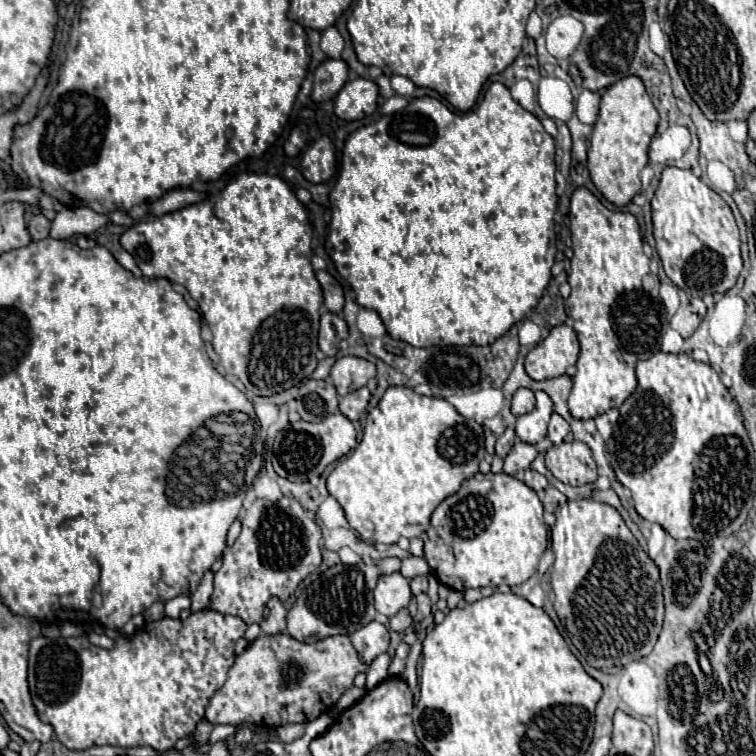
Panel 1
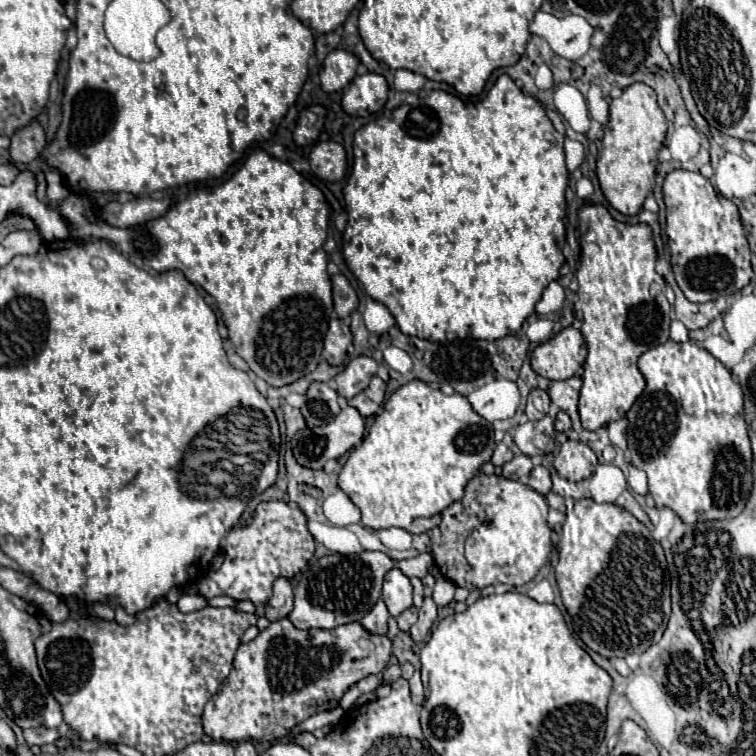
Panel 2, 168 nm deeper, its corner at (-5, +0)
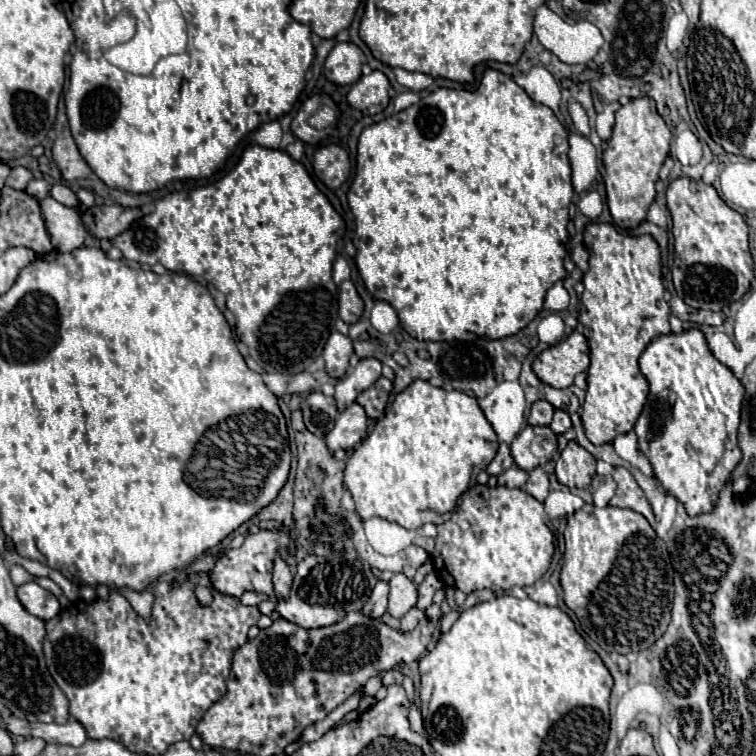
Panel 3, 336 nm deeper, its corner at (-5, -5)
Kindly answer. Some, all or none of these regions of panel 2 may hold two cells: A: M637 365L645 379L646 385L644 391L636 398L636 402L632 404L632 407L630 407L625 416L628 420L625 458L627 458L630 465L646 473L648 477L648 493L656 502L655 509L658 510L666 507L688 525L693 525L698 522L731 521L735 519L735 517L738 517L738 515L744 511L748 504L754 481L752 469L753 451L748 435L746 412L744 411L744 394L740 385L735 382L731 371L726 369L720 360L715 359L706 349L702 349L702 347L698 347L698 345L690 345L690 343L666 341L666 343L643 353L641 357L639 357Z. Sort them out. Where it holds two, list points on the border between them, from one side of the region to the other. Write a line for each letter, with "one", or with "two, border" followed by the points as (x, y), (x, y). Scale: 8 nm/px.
A: one

